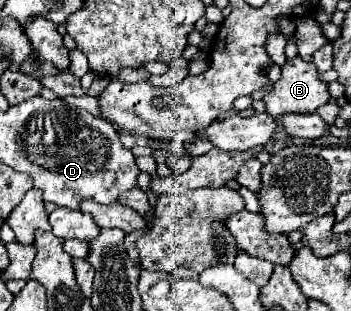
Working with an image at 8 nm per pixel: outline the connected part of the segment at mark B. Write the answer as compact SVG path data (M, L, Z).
M295 56L293 60L287 60L281 70L281 78L263 98L269 116L277 118L291 112L309 114L329 102L327 84L319 80L319 72L311 62Z

